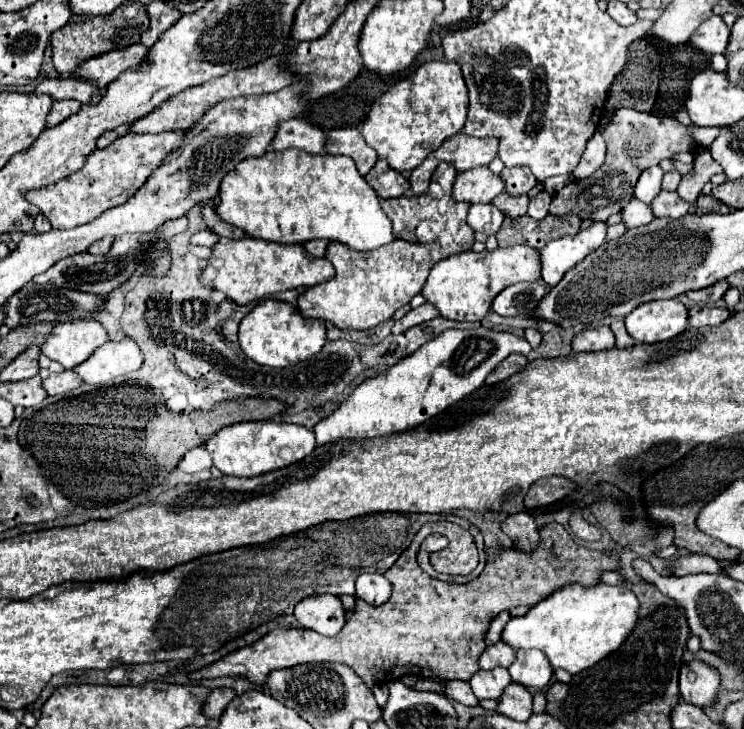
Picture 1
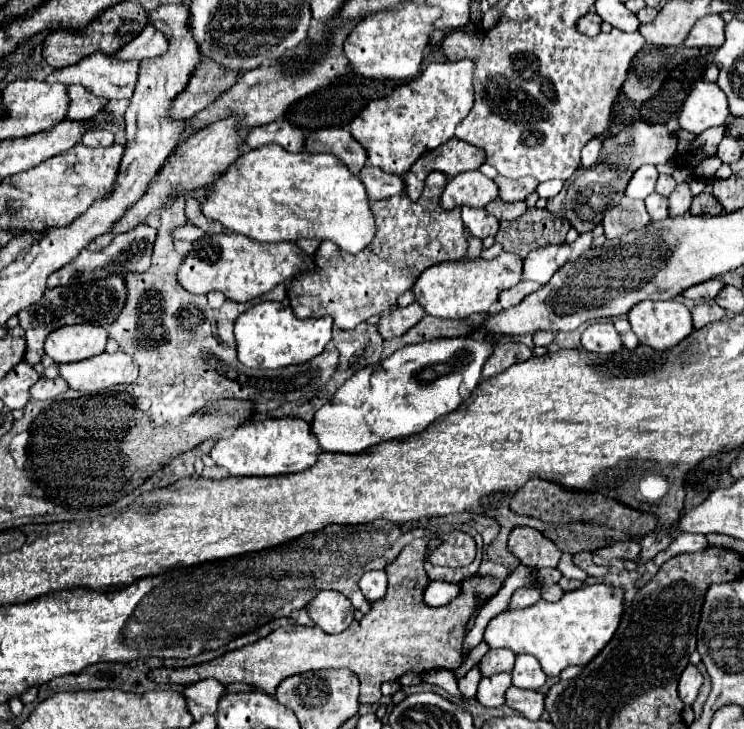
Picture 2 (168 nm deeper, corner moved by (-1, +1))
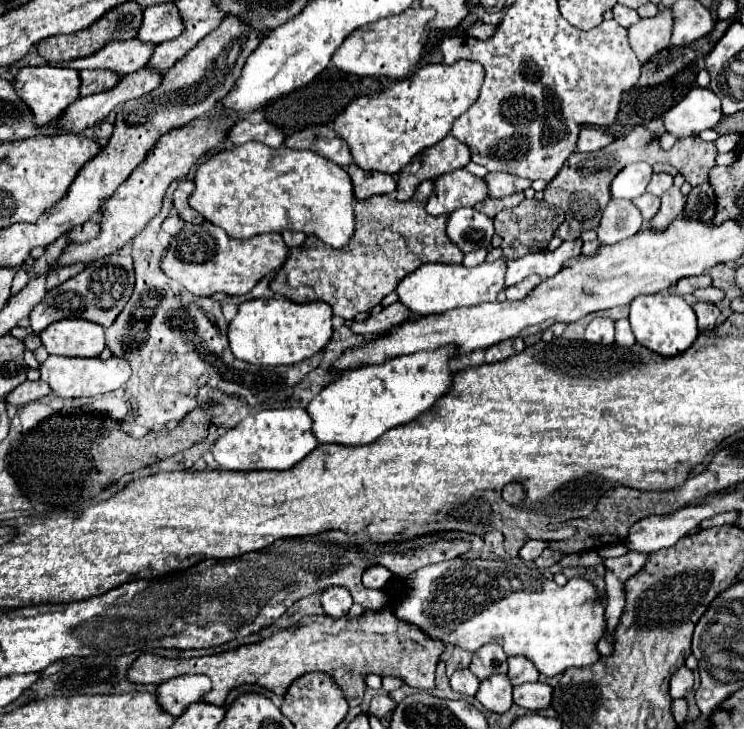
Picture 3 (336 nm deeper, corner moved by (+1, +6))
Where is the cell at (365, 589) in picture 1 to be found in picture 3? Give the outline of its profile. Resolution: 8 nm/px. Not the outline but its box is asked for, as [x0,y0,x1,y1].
[363,566,393,590]

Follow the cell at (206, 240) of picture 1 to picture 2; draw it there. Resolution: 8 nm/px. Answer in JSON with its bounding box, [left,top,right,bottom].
[173,223,203,241]

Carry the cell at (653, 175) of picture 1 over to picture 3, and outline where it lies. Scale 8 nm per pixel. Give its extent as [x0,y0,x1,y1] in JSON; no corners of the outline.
[611,162,653,198]

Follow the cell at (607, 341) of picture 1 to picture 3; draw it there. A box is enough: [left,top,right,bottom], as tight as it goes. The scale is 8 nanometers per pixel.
[585,316,615,344]

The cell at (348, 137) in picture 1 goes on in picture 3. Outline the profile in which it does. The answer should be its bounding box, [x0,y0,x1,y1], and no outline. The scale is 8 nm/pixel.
[285,126,353,168]

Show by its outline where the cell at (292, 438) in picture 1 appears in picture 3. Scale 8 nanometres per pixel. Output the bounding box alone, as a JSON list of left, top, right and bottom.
[211,408,319,471]

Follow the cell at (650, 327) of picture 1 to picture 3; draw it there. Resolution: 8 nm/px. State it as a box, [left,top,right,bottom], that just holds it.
[629,294,699,356]

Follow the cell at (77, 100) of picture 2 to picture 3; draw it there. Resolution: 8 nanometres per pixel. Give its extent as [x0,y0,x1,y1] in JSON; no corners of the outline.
[79,70,119,98]

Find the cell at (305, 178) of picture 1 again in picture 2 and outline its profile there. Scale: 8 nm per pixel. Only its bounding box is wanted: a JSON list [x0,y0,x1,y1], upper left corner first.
[201,143,375,253]

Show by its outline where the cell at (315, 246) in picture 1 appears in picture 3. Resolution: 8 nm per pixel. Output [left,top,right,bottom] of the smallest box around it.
[281,230,305,248]

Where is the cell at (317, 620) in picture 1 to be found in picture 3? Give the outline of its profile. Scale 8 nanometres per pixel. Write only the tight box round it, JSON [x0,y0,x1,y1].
[321,586,353,620]

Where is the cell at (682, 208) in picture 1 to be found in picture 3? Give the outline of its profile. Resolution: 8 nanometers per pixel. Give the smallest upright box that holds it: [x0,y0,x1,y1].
[633,194,661,222]

